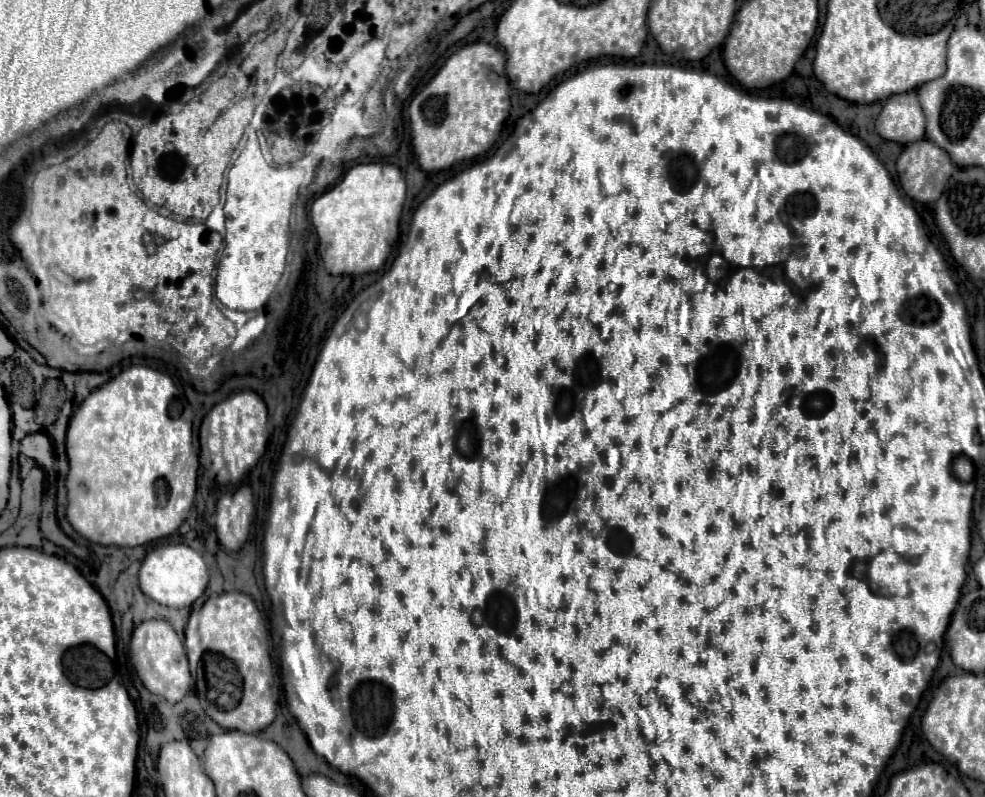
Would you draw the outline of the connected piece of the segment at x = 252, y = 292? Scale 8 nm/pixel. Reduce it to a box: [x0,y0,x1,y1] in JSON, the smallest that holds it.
[216,133,304,311]

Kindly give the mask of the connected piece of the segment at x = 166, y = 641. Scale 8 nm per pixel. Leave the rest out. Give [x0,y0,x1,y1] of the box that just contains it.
[130,619,192,703]

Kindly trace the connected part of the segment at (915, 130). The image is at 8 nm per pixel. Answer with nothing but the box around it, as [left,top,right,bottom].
[876,91,924,143]

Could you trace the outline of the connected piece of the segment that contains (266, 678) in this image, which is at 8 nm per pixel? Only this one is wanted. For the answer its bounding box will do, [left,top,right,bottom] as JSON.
[200,593,276,733]

